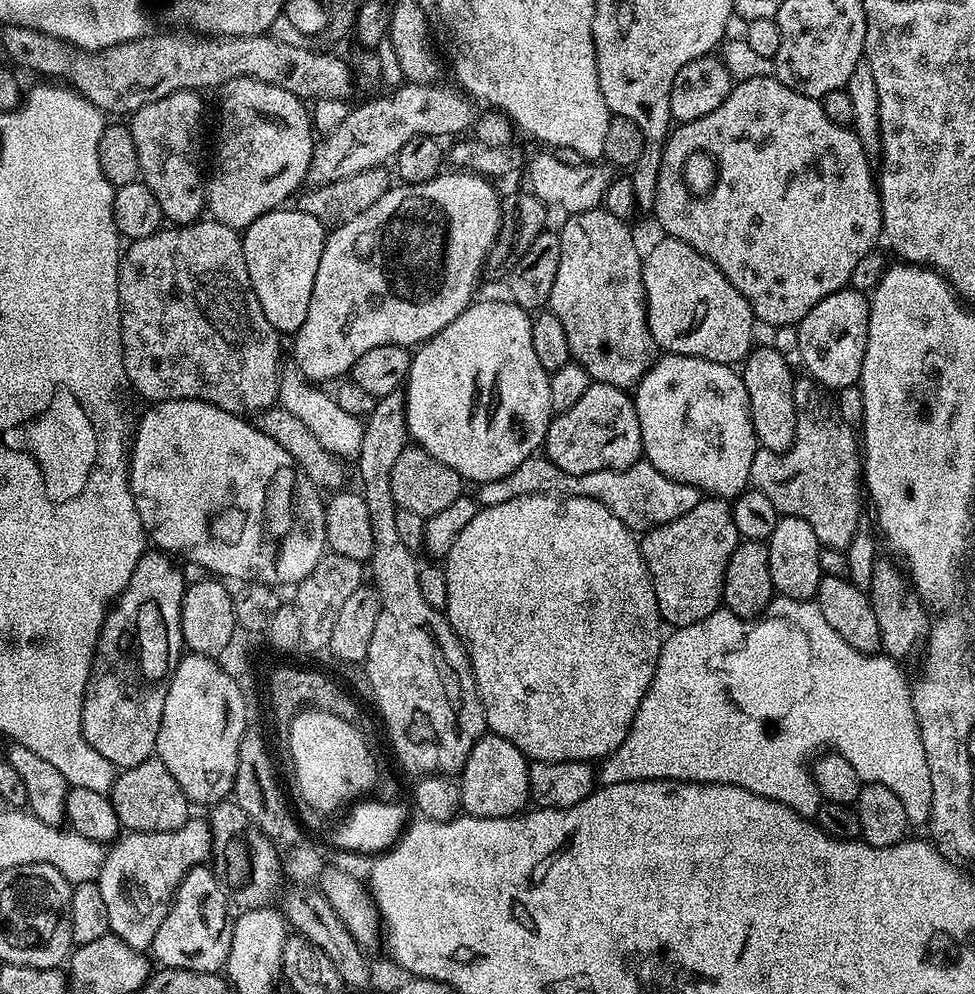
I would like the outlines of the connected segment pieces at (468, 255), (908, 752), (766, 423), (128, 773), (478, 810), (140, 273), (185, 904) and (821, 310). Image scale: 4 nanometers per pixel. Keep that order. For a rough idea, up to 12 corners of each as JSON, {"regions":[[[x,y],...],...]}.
{"regions":[[[468,170],[327,233],[294,333],[309,382],[419,346],[473,303],[500,232]],[[777,595],[663,637],[601,785],[733,784],[804,763],[932,814],[909,677]],[[753,347],[742,375],[757,445],[796,437],[794,375],[776,348]],[[158,758],[123,769],[110,799],[128,832],[169,832],[190,802]],[[485,734],[458,774],[469,816],[529,807],[529,759]],[[237,229],[123,249],[127,383],[237,414],[277,403],[282,336]],[[191,868],[154,934],[157,965],[219,973],[230,901],[219,875]],[[839,288],[795,329],[807,375],[859,385],[869,297]]]}

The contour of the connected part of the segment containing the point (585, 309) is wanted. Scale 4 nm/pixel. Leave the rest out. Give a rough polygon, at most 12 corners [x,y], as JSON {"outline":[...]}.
{"outline":[[602,206],[558,228],[547,307],[595,383],[658,352],[642,252]]}

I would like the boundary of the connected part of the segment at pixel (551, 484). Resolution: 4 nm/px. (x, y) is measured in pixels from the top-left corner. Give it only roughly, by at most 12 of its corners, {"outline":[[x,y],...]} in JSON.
{"outline":[[547,455],[479,485],[485,508],[585,496],[633,533],[690,514],[702,493],[646,459],[565,474]]}

